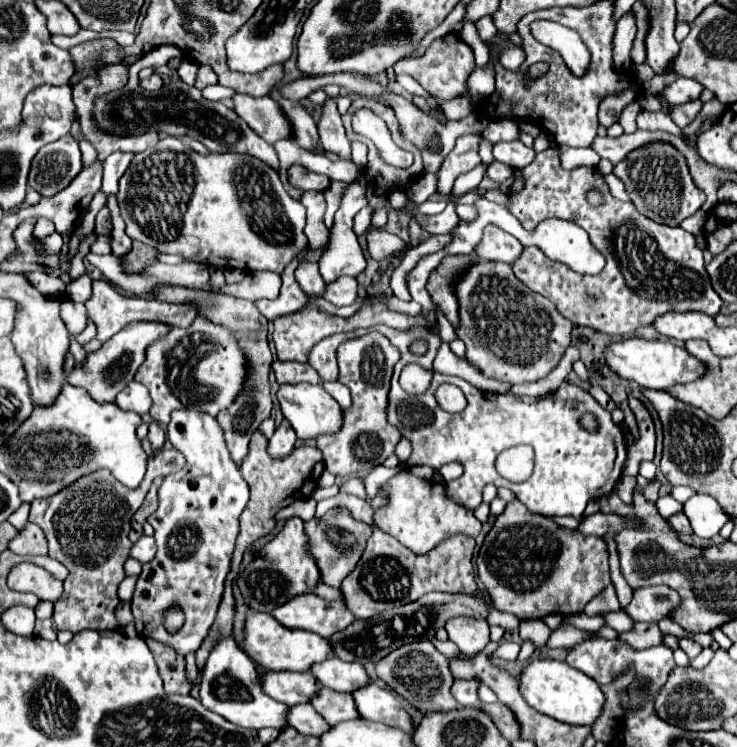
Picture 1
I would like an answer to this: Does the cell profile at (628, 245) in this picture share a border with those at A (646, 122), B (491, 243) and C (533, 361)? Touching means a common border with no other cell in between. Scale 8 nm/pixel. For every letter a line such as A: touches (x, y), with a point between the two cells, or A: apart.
A: apart
B: touches (520, 255)
C: touches (542, 295)

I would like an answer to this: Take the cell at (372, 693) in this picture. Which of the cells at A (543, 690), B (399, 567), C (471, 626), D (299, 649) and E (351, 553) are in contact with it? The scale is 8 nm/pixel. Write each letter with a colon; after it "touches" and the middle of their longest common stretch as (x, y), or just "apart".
A: apart
B: apart
C: apart
D: apart
E: apart

